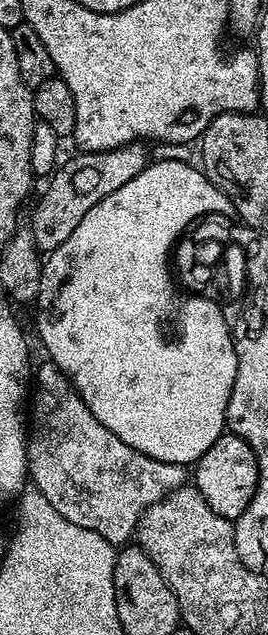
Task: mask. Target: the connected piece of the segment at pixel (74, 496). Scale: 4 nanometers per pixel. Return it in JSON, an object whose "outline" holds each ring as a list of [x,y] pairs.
{"outline":[[[42,362],[38,370],[36,367],[31,382],[31,409],[27,414],[29,478],[35,489],[51,500],[51,508],[55,508],[63,520],[71,520],[71,524],[79,524],[79,528],[99,532],[103,540],[115,548],[120,547],[136,535],[139,520],[147,508],[166,498],[171,491],[186,485],[186,467],[179,462],[160,462],[123,444],[111,428],[103,428],[103,424],[91,416],[71,379],[54,362]]]}

